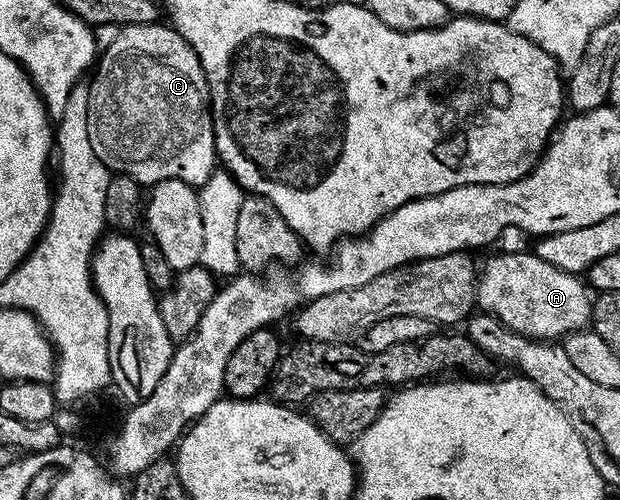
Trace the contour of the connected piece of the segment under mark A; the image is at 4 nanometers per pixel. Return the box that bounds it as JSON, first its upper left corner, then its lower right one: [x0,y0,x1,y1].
[476,252,593,342]

